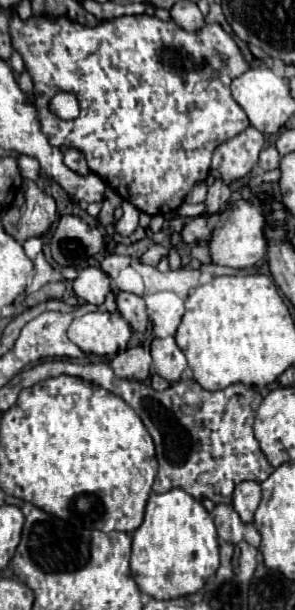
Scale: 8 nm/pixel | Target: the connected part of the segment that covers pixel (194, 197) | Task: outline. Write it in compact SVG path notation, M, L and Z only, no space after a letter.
M197 183L191 193L187 195L187 201L189 203L203 203L205 201L205 195L207 195L207 185L205 183Z

